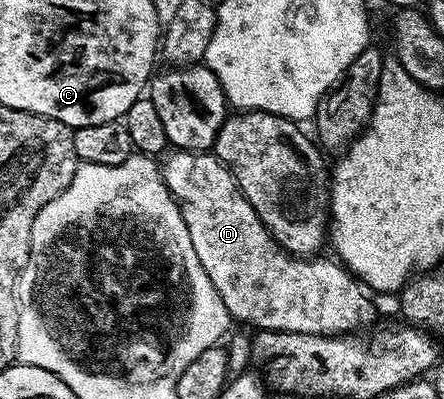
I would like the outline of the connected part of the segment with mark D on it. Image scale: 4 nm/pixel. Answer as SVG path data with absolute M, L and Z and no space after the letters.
M174 150L165 160L161 169L166 189L174 195L184 226L188 226L188 238L192 238L192 250L196 250L204 274L208 274L231 318L255 324L258 330L324 336L358 334L375 323L374 304L369 300L367 289L337 259L303 258L285 252L272 239L248 198L244 198L236 178L232 178L217 156L206 150Z

